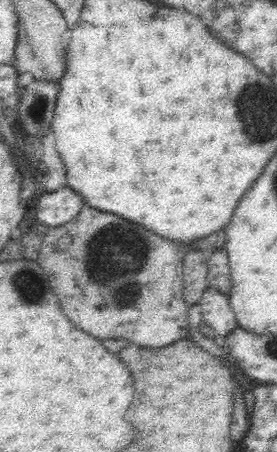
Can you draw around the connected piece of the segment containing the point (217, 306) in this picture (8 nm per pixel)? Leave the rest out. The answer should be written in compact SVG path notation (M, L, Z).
M208 287L199 304L202 310L202 322L214 329L216 336L226 337L239 327L228 295Z

